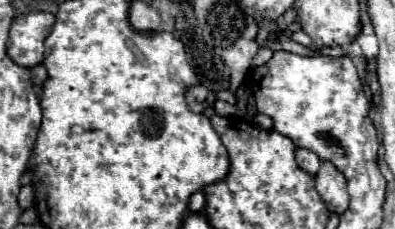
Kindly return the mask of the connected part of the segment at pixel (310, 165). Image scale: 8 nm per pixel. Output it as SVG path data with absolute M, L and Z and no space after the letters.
M298 149L296 161L298 161L300 169L304 169L304 171L308 171L308 173L312 173L312 175L316 175L318 169L320 169L320 159L318 159L318 155L314 155L312 151Z

